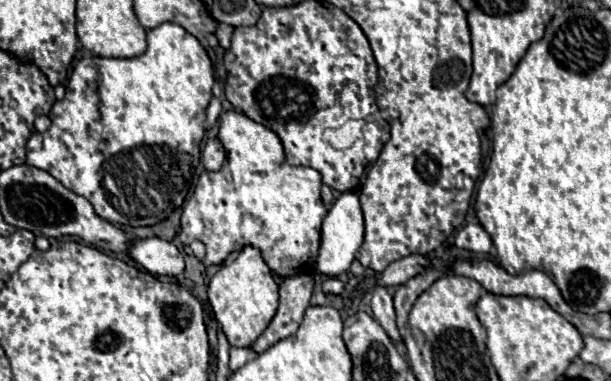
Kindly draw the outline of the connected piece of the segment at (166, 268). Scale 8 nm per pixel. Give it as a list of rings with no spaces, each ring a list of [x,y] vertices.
[[[158,236],[134,240],[128,248],[128,256],[154,276],[178,276],[184,272],[180,250]]]

